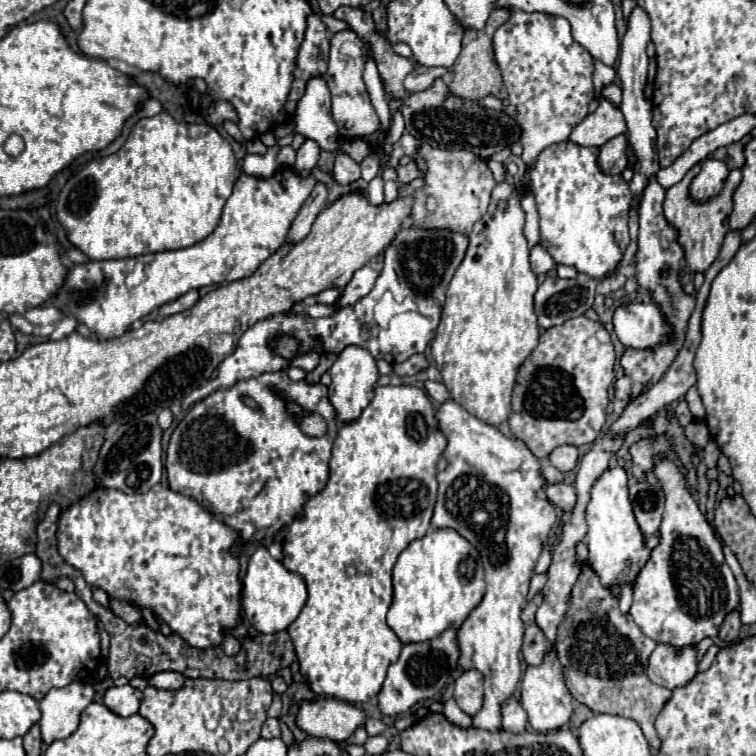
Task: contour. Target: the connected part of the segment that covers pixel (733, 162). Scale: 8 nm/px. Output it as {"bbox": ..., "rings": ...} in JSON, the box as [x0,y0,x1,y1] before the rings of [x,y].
{"bbox":[713,143,745,169],"rings":[[[731,143],[727,147],[719,147],[713,153],[713,157],[719,161],[725,161],[725,165],[729,165],[729,169],[741,169],[745,163],[743,151],[737,151],[737,143]]]}

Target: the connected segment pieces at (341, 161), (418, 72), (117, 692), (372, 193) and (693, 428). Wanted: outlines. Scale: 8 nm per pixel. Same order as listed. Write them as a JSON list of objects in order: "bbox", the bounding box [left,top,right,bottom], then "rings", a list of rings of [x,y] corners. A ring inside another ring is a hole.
[{"bbox":[333,151,361,185],"rings":[[[337,151],[335,155],[335,167],[333,167],[333,177],[339,185],[351,185],[361,179],[361,169],[359,165],[345,153]]]},{"bbox":[405,67,447,93],"rings":[[[417,67],[417,69],[413,69],[413,71],[405,77],[405,89],[407,89],[409,93],[425,91],[425,89],[429,89],[429,85],[433,85],[435,79],[441,79],[445,73],[447,73],[445,67],[433,67],[433,69]]]},{"bbox":[103,685,143,717],"rings":[[[123,685],[123,687],[111,687],[105,697],[103,703],[117,715],[121,717],[129,717],[135,715],[141,707],[141,697],[143,693],[139,689],[133,689],[131,685]]]},{"bbox":[367,169,383,207],"rings":[[[383,169],[379,171],[379,177],[375,177],[375,179],[369,183],[369,187],[367,187],[369,201],[371,201],[371,205],[375,205],[375,207],[383,203],[383,179],[381,179],[381,173],[383,173]]]},{"bbox":[685,419,709,449],"rings":[[[695,419],[691,421],[687,427],[685,427],[685,437],[699,449],[703,449],[707,443],[709,443],[709,429],[707,429],[707,423],[701,421],[701,419]]]}]

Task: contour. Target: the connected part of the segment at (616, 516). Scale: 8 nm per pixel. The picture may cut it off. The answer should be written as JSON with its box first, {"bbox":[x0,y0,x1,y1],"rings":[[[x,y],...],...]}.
{"bbox":[587,467,651,589],"rings":[[[609,467],[593,485],[591,501],[587,505],[587,537],[589,547],[587,563],[599,575],[599,581],[605,589],[623,589],[627,583],[635,583],[641,565],[649,561],[651,549],[645,543],[645,537],[633,515],[629,495],[627,495],[627,473],[621,467]]]}

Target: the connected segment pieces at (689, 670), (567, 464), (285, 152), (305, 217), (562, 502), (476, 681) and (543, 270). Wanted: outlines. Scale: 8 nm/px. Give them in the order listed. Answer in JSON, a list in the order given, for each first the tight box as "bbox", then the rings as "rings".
[{"bbox":[647,645,697,689],"rings":[[[657,645],[649,657],[647,675],[653,683],[667,689],[687,685],[697,675],[695,647],[675,649],[671,645]]]},{"bbox":[549,445,577,473],"rings":[[[559,445],[549,455],[549,461],[553,467],[557,467],[561,473],[571,471],[577,465],[577,447],[575,445]]]},{"bbox":[277,145,295,165],"rings":[[[291,145],[281,147],[277,151],[277,161],[279,161],[279,165],[293,165],[295,163],[295,149]]]},{"bbox":[285,183,327,245],"rings":[[[317,183],[315,189],[311,191],[311,195],[307,197],[307,201],[303,203],[303,207],[299,209],[295,221],[291,223],[291,229],[289,229],[287,241],[285,241],[287,245],[297,245],[299,241],[303,241],[309,235],[311,225],[317,219],[317,215],[321,213],[325,201],[327,201],[327,189],[323,183]]]},{"bbox":[545,483,575,511],"rings":[[[553,483],[547,485],[545,489],[545,497],[555,505],[561,507],[563,511],[571,511],[575,505],[575,487],[567,485],[567,483]]]},{"bbox":[455,669,483,717],"rings":[[[475,669],[465,671],[455,681],[455,701],[461,711],[473,717],[483,705],[483,675]]]},{"bbox":[531,245,555,275],"rings":[[[535,245],[535,247],[531,249],[531,269],[533,269],[537,275],[547,275],[553,267],[555,267],[553,257],[551,257],[541,245]]]}]

